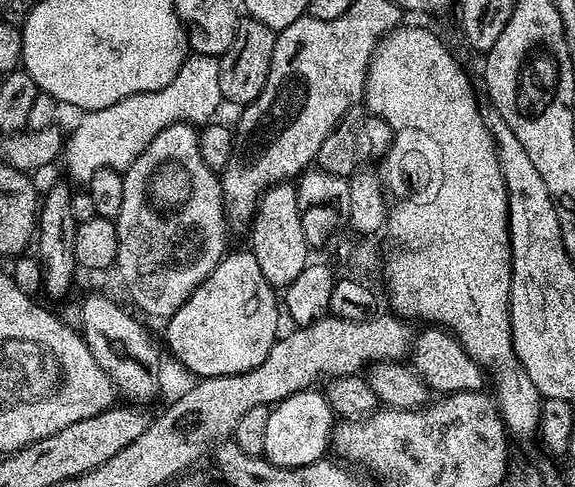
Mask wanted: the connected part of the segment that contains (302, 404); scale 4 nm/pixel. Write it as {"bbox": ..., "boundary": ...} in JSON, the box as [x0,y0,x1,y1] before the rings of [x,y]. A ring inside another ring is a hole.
{"bbox":[263,388,332,466],"boundary":[[[309,388],[275,403],[266,420],[266,442],[263,456],[276,465],[298,466],[323,459],[332,445],[332,406],[319,394],[319,389]]]}

